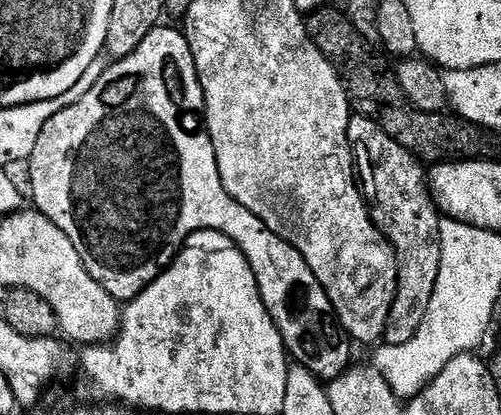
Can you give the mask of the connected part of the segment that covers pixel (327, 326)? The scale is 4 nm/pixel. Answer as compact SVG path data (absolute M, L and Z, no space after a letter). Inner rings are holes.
M158 25L145 37L143 43L131 56L112 62L110 66L112 67L103 75L103 79L107 84L93 84L72 107L67 107L64 111L56 110L47 122L45 129L41 131L41 137L37 139L37 145L33 145L29 168L31 167L31 195L35 198L34 206L46 219L56 223L65 233L65 237L69 237L73 249L78 253L80 261L83 262L83 268L93 277L93 281L97 281L97 285L101 285L101 289L105 289L105 293L109 293L116 301L136 299L155 278L163 274L171 266L176 255L183 250L185 244L190 240L187 238L194 231L199 231L202 227L208 227L211 231L224 231L225 234L232 235L236 239L232 240L237 244L239 250L246 255L247 262L255 268L255 279L259 283L259 292L263 298L263 304L274 318L275 326L278 327L281 333L288 356L298 366L309 369L311 374L320 380L332 381L339 378L344 371L352 366L351 346L353 346L353 343L345 334L342 326L333 321L333 308L329 297L323 291L323 286L313 277L307 262L292 247L287 246L282 241L274 243L271 232L264 228L263 222L257 216L245 210L244 207L239 206L223 187L217 169L217 161L215 160L215 150L210 137L207 136L204 120L200 116L199 119L195 116L195 114L200 114L203 111L203 90L199 84L199 74L195 72L195 58L191 56L191 46L187 44L186 34L182 30L174 31L171 27Z

